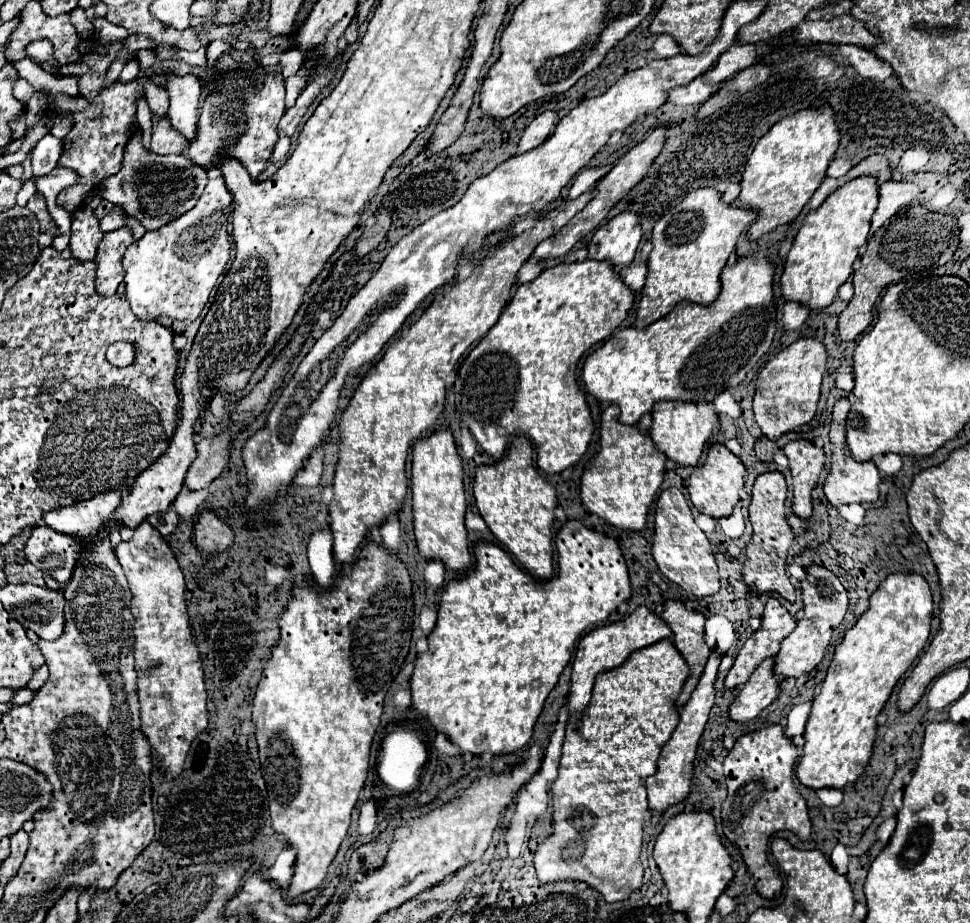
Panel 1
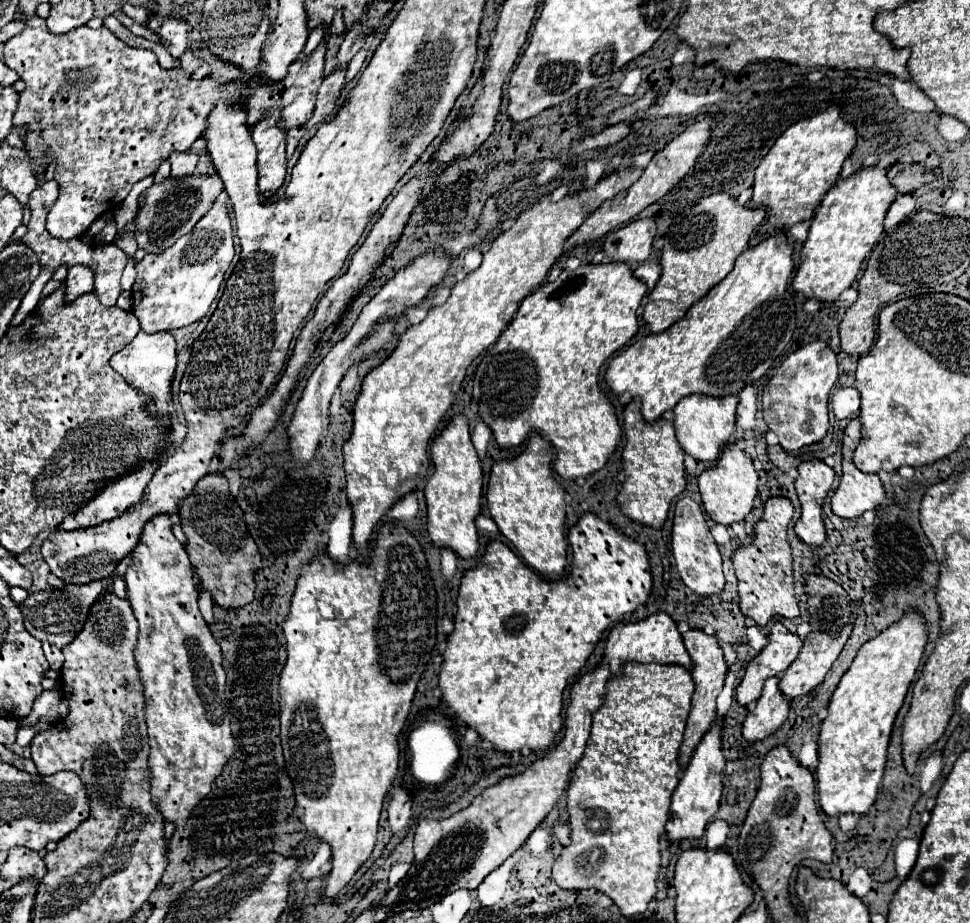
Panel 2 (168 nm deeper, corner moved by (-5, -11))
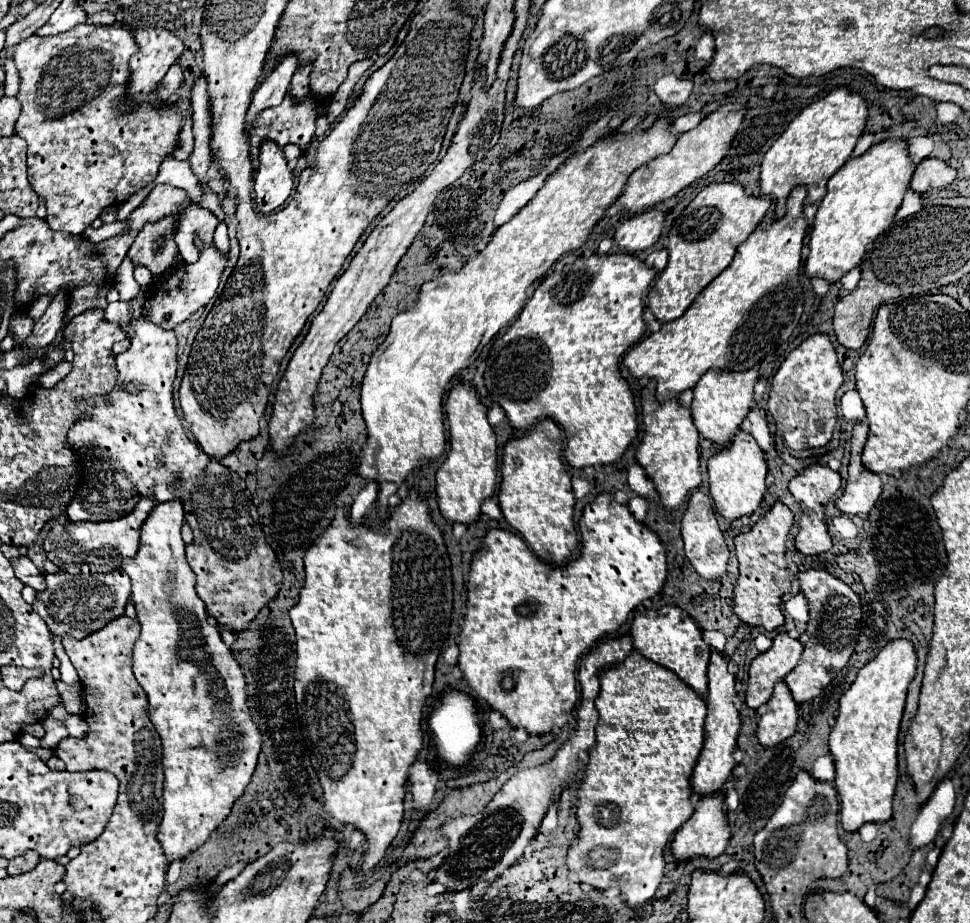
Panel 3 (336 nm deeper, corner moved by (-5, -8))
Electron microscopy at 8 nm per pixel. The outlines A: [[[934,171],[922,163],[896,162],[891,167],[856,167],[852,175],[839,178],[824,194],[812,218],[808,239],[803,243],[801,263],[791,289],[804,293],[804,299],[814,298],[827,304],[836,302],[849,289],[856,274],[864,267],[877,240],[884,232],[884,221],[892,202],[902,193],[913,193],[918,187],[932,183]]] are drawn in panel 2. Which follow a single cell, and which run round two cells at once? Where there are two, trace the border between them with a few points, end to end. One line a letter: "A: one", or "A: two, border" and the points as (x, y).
A: two, border (889, 167), (886, 176), (899, 193)

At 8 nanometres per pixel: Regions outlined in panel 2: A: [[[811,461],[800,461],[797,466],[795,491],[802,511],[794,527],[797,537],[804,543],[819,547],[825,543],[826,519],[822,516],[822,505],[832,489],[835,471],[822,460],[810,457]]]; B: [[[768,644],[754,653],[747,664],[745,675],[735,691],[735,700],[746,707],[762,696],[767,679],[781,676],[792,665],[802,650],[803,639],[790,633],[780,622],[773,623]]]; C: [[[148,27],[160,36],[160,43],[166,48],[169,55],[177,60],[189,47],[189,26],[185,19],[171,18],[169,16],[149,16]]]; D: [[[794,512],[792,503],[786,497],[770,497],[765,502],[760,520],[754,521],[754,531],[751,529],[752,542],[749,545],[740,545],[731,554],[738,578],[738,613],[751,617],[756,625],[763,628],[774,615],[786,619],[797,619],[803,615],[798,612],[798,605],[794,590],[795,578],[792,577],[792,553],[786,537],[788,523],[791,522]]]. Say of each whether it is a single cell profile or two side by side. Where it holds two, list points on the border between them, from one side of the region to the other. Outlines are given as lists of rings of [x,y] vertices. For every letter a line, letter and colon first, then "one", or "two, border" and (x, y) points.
A: one
B: one
C: one
D: one

